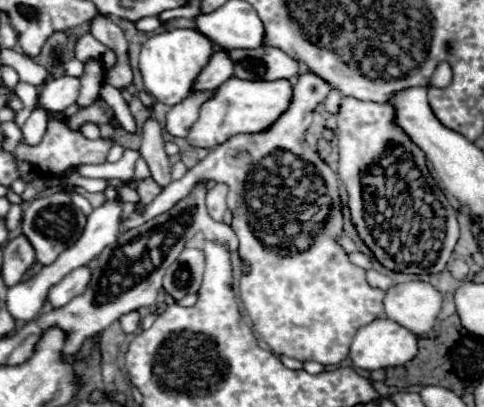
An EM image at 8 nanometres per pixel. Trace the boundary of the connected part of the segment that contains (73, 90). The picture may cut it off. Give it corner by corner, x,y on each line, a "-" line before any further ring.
61,76
45,84
37,104
41,104
47,112
63,112
65,108
75,104
77,96
79,96
79,78

